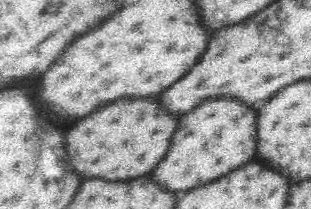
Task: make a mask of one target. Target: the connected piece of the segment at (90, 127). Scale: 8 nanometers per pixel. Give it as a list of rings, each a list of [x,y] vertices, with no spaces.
[[[121,99],[101,111],[91,113],[83,121],[79,121],[73,129],[69,129],[69,155],[73,155],[73,167],[81,171],[81,177],[85,175],[105,175],[105,179],[119,179],[115,182],[126,182],[121,179],[133,179],[133,175],[145,175],[145,171],[155,169],[155,165],[161,161],[165,151],[169,149],[169,139],[177,127],[177,119],[171,117],[167,111],[159,109],[157,101],[153,99]]]

